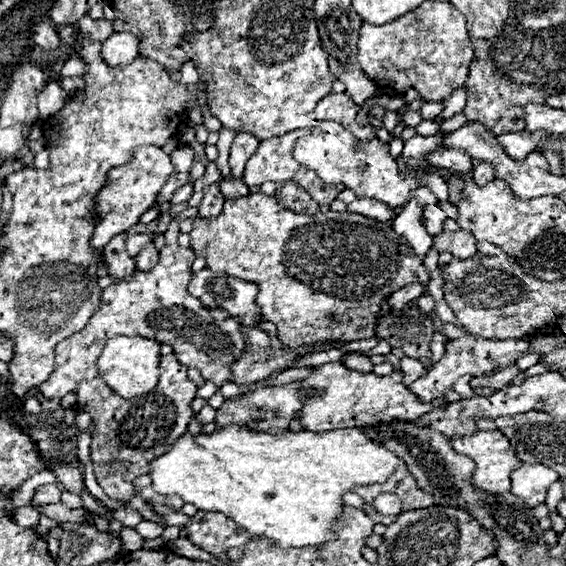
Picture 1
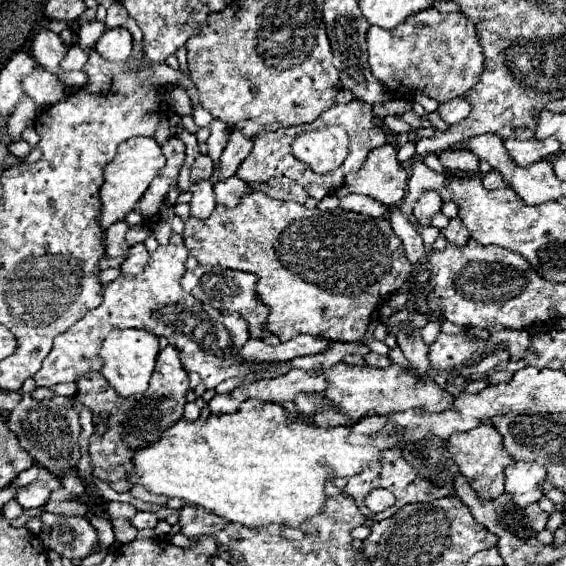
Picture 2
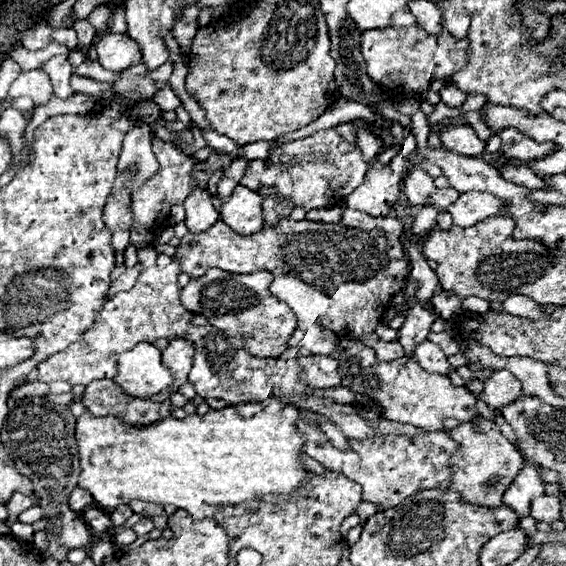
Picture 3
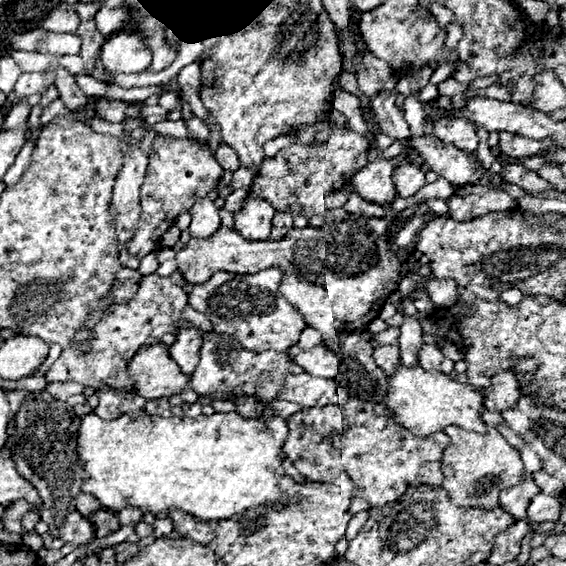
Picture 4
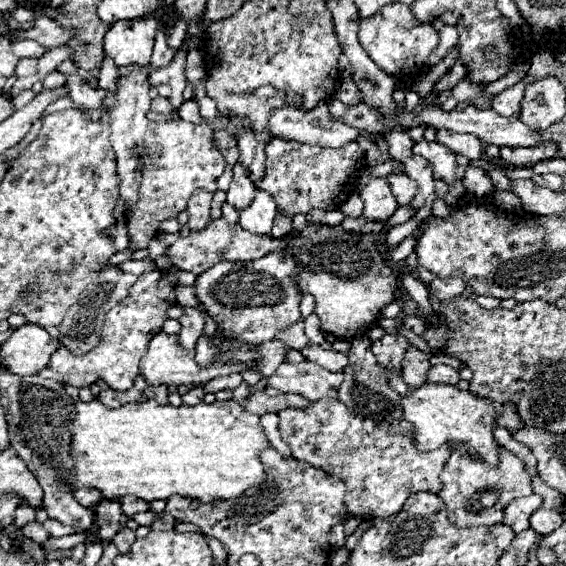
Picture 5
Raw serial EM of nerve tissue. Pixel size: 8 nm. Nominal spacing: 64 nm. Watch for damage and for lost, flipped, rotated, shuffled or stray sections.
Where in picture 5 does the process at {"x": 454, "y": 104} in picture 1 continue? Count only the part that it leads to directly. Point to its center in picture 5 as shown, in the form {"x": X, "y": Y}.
{"x": 464, "y": 93}

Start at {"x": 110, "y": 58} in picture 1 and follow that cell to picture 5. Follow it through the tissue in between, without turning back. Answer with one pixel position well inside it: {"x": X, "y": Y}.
{"x": 131, "y": 42}

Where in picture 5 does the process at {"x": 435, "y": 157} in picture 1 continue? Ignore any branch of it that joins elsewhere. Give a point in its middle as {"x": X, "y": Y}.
{"x": 463, "y": 144}

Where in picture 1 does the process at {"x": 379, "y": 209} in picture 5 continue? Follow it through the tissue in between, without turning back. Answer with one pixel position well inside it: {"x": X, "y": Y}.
{"x": 338, "y": 157}

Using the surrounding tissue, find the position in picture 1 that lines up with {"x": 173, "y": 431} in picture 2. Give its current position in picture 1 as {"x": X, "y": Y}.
{"x": 180, "y": 436}

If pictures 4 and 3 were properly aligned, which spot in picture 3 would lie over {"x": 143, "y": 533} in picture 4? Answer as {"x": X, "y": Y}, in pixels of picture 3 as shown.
{"x": 139, "y": 530}

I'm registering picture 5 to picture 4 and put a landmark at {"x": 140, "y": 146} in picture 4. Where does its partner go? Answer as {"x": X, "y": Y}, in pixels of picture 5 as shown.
{"x": 140, "y": 135}

